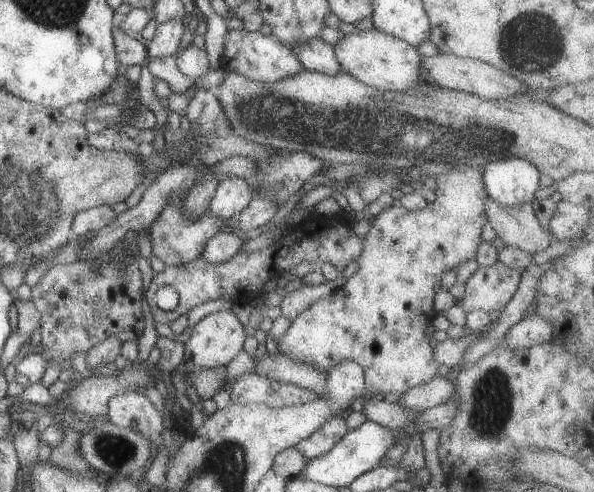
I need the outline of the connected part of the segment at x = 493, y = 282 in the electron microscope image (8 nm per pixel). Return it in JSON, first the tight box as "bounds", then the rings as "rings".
{"bounds":[454,260,521,312],"rings":[[[496,260],[492,265],[479,266],[464,284],[466,294],[462,295],[457,301],[454,299],[454,304],[460,305],[463,311],[484,310],[490,312],[492,310],[502,311],[504,305],[512,297],[516,291],[519,275],[521,272],[516,268],[510,268]]]}

